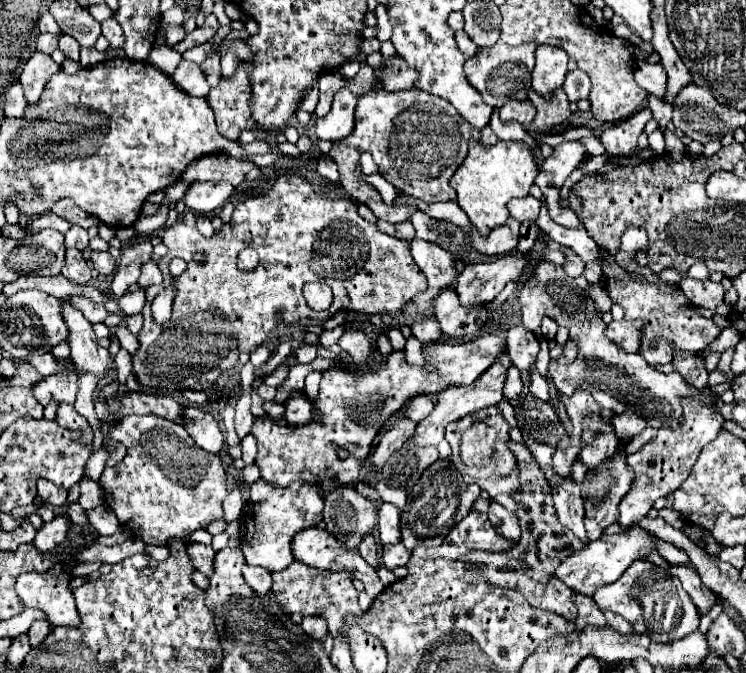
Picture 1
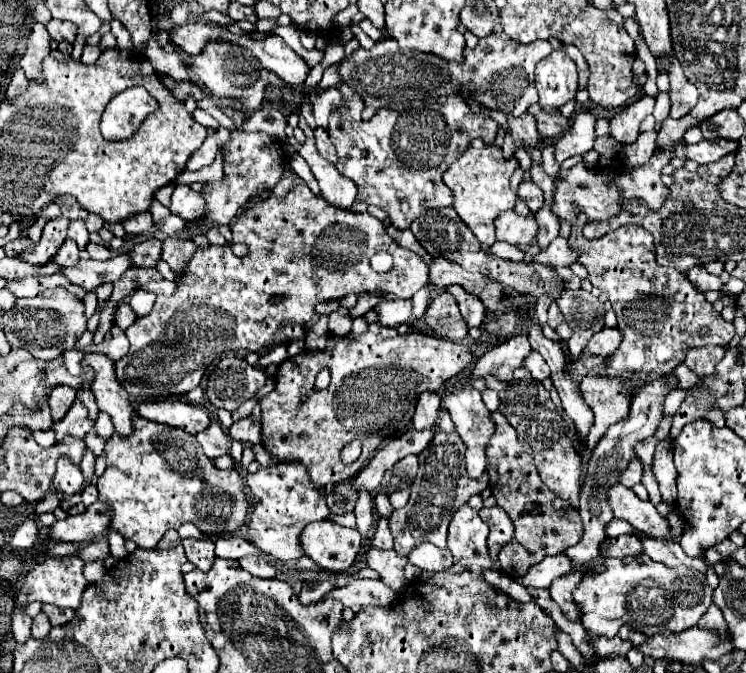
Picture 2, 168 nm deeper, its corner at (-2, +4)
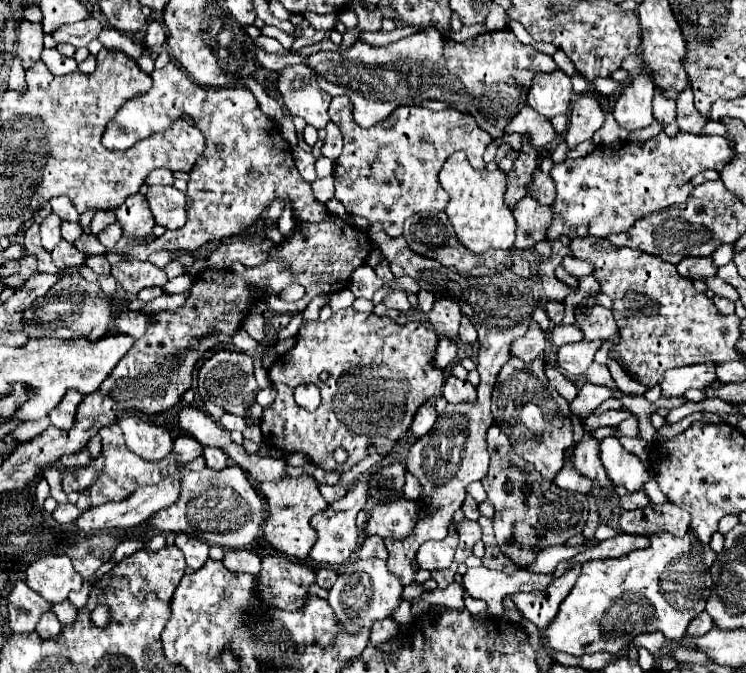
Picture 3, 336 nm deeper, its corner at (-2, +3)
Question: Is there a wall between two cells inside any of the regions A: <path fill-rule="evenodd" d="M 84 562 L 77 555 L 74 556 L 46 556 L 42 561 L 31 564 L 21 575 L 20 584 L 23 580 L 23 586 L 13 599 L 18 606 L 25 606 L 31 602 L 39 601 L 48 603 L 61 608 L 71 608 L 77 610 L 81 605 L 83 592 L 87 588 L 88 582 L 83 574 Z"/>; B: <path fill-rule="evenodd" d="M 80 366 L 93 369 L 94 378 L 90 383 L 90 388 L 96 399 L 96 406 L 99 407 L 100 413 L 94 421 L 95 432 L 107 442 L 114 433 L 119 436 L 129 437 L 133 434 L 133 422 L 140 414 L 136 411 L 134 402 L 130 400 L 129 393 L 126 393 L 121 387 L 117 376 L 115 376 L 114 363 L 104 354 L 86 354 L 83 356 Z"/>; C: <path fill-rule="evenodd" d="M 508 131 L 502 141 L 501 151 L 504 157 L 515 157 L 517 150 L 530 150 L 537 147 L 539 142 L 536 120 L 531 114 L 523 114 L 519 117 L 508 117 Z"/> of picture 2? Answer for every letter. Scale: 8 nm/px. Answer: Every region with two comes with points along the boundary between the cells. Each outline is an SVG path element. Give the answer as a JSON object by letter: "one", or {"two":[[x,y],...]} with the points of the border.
{"A":"one","B":{"two":[[100,411],[103,411],[111,420],[115,432]]},"C":"one"}

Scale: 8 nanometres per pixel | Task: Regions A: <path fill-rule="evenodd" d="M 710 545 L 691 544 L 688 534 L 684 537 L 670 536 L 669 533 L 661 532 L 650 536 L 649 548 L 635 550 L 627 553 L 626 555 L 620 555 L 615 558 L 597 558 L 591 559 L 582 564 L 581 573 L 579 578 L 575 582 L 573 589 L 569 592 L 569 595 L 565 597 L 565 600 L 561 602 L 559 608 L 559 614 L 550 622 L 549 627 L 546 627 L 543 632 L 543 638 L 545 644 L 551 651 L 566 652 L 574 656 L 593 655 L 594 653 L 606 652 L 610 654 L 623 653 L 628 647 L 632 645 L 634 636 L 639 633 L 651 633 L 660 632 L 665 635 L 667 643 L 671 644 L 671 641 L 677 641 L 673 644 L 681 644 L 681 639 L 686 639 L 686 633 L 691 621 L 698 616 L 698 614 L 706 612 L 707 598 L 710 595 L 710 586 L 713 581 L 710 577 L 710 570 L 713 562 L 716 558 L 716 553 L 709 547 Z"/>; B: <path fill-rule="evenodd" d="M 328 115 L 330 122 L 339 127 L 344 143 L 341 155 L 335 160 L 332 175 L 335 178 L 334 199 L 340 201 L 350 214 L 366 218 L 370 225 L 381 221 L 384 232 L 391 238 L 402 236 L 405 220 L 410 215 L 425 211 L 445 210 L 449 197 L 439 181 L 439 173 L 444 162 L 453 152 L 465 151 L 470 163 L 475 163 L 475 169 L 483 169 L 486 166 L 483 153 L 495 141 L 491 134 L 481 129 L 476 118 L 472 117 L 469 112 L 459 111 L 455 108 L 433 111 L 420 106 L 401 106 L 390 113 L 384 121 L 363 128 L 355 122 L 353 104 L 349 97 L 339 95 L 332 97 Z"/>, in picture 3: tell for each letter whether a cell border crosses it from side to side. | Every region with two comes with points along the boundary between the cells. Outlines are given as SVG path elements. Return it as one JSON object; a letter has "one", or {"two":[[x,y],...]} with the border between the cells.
{"A":"one","B":"one"}

